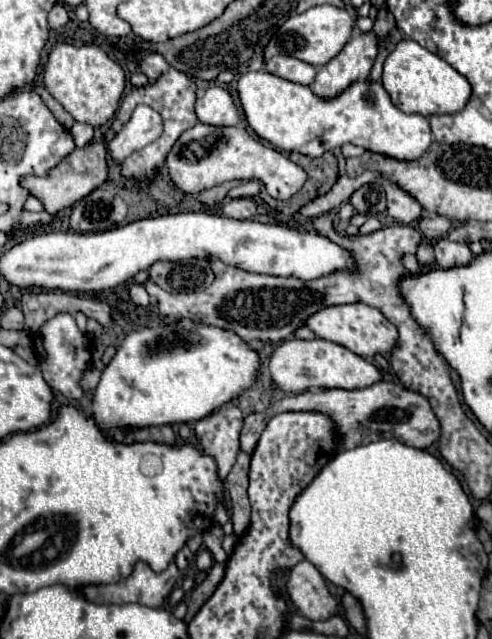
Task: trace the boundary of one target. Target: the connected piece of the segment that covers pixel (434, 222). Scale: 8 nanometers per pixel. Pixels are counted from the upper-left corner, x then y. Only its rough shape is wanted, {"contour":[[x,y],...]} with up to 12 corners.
{"contour":[[444,216],[418,220],[418,230],[436,240],[446,236],[452,222]]}

